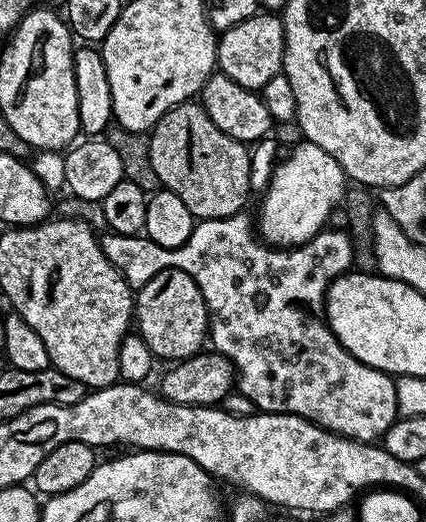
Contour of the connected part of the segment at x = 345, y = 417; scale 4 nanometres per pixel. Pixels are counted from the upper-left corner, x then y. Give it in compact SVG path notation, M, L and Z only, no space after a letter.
M242 212L225 219L196 221L189 240L185 240L185 244L181 244L172 250L164 246L159 246L156 242L152 242L150 238L140 236L139 234L116 234L114 232L107 232L99 238L99 243L109 260L109 264L113 264L113 268L117 268L117 272L121 272L123 279L132 288L144 286L154 274L162 270L180 270L189 276L193 276L197 288L201 288L203 299L207 305L210 345L215 345L212 347L218 353L224 354L230 360L232 366L235 367L238 393L243 394L249 400L253 400L256 411L264 414L296 414L302 418L308 418L310 422L317 423L321 428L332 430L334 434L339 434L343 438L351 438L355 442L378 443L383 435L387 433L389 427L395 423L395 419L400 417L395 378L392 375L386 374L383 370L374 370L372 366L366 366L364 362L352 356L335 339L335 334L332 332L330 324L327 323L327 290L331 286L331 281L339 278L342 274L348 273L352 269L355 261L355 243L351 241L350 233L343 228L340 228L340 230L324 228L319 231L317 236L310 238L303 246L280 248L260 239L256 227L253 225L252 215L250 218L248 214L247 212Z

